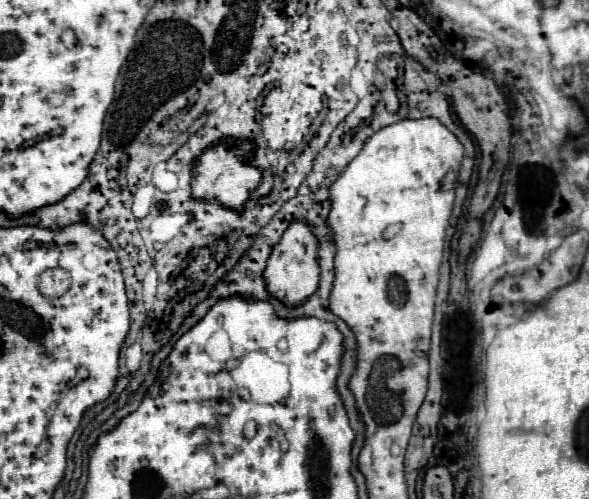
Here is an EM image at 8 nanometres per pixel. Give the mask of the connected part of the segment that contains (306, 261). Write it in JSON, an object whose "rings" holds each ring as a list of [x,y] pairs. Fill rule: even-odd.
{"rings":[[[292,223],[292,227],[288,227],[282,235],[280,243],[272,249],[264,277],[268,283],[268,291],[274,297],[282,299],[284,305],[300,305],[304,303],[304,299],[308,299],[308,295],[312,295],[312,291],[316,291],[316,283],[320,281],[320,269],[316,267],[316,251],[316,237],[312,235],[312,231],[308,231],[308,227],[304,227],[304,223]]]}

